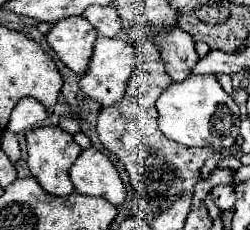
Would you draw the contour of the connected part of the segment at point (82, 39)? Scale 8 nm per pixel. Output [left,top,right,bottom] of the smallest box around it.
[47,16,97,74]

